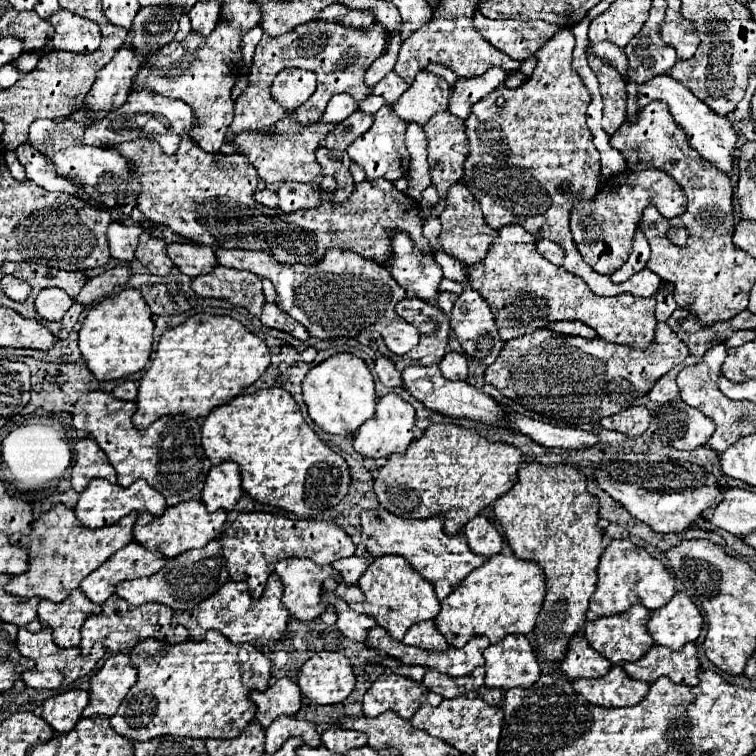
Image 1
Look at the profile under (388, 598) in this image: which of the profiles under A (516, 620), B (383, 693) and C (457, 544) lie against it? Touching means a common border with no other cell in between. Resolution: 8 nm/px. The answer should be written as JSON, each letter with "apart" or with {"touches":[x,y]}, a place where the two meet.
{"A":{"touches":[439,610]},"B":"apart","C":{"touches":[412,569]}}

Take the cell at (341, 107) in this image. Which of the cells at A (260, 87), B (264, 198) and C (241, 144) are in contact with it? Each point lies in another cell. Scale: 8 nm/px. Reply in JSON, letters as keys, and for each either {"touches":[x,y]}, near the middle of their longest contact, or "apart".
{"A":{"touches":[335,95]},"B":"apart","C":{"touches":[329,122]}}

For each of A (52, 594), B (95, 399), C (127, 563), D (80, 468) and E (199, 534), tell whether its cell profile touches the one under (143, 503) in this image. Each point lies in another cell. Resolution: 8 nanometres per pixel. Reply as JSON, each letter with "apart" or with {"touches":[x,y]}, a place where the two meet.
{"A":{"touches":[100,527]},"B":{"touches":[148,485]},"C":"apart","D":{"touches":[98,477]},"E":{"touches":[152,514]}}

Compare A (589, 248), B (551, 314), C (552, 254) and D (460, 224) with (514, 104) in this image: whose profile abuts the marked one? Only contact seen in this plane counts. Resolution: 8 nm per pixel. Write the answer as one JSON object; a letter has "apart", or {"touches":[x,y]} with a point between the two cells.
{"A":{"touches":[576,244]},"B":{"touches":[601,295]},"C":{"touches":[557,244]},"D":{"touches":[479,206]}}

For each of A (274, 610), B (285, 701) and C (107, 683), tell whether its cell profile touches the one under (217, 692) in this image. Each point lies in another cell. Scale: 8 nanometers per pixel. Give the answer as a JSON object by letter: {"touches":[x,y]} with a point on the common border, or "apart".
{"A":{"touches":[224,635]},"B":{"touches":[253,701]},"C":{"touches":[131,687]}}

